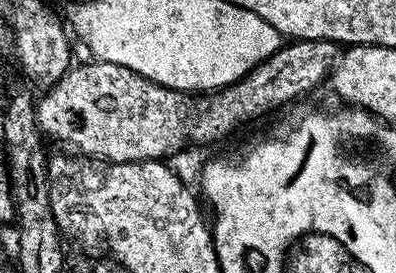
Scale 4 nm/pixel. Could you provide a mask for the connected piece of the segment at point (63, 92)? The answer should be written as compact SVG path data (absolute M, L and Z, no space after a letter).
M290 40L287 41L268 60L264 60L257 68L245 74L239 82L232 83L231 86L223 86L221 90L211 90L209 92L187 92L185 90L173 90L167 86L161 86L141 78L136 72L124 68L120 64L108 64L97 60L89 60L83 66L71 65L67 74L56 85L49 87L45 91L43 98L39 97L36 102L38 128L47 139L55 138L58 142L63 142L66 146L71 146L71 151L85 156L90 160L101 160L104 162L148 162L151 160L170 160L173 154L181 152L185 146L206 146L209 142L218 142L221 138L226 138L229 134L237 132L241 126L246 126L249 122L254 122L257 118L262 118L265 114L270 114L273 110L278 110L281 106L286 106L289 102L294 102L297 98L302 98L305 94L310 94L318 85L325 83L329 79L330 72L334 68L334 63L338 60L340 53L339 43L328 40Z

